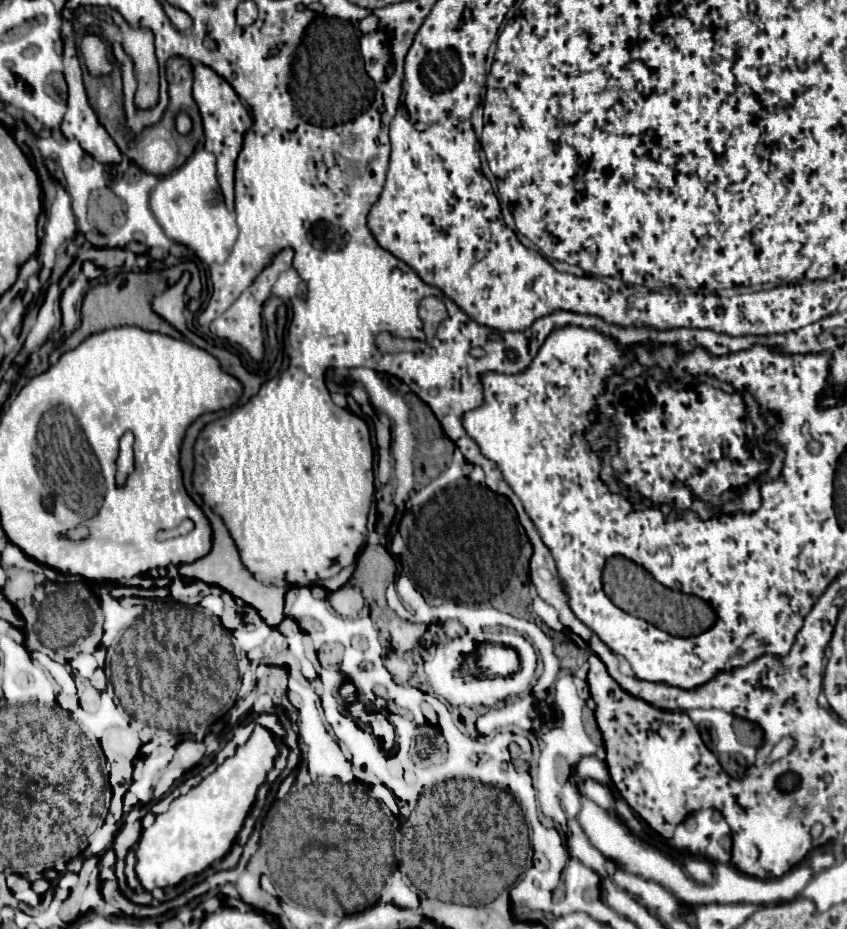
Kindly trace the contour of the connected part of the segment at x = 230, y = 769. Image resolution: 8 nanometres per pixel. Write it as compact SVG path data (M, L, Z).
M256 726L248 742L240 746L234 756L226 758L216 772L206 776L188 794L176 798L164 814L156 816L154 826L142 832L136 850L136 874L142 886L146 890L174 886L186 876L200 874L214 860L226 856L244 826L258 788L274 768L276 756L278 744L274 734L264 726Z

